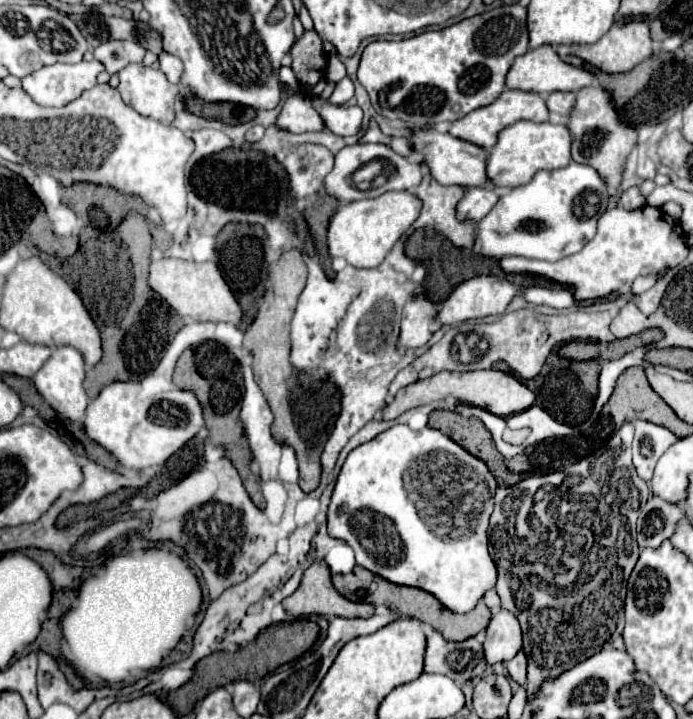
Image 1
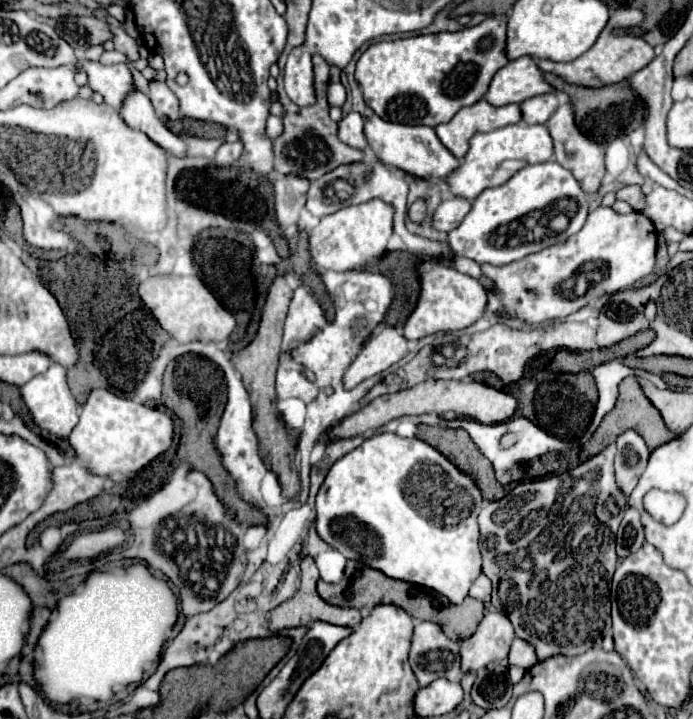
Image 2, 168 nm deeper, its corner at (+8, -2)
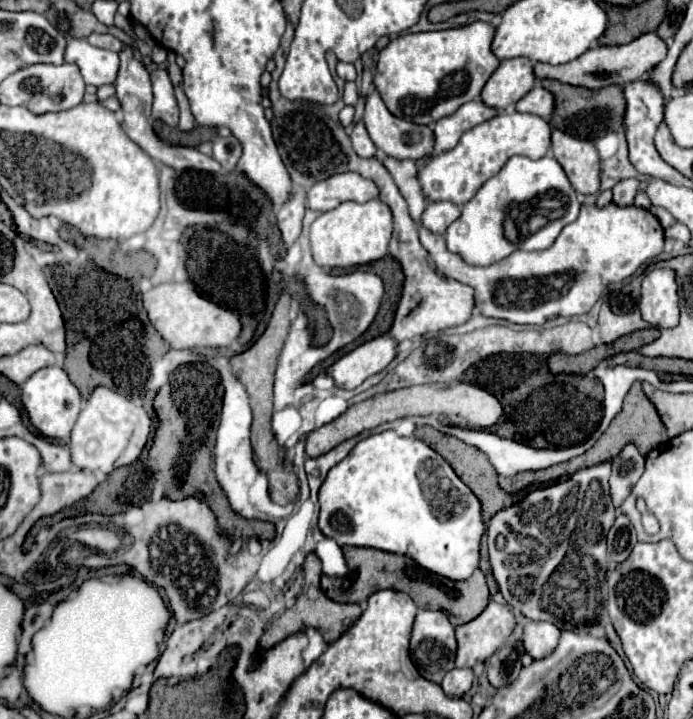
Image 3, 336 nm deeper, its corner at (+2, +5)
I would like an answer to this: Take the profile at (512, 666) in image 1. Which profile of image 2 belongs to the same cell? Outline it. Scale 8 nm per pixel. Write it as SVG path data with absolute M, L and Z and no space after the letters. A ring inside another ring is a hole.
M514 640L508 662L510 666L522 666L528 670L532 664L536 664L536 654L532 652L532 648L528 648L528 644L524 644L524 640Z

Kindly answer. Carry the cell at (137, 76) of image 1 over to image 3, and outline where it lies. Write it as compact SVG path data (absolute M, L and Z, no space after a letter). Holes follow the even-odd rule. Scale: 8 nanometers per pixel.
M70 39L64 61L78 65L84 81L96 87L114 83L118 71L118 55L114 51L94 47L86 39Z

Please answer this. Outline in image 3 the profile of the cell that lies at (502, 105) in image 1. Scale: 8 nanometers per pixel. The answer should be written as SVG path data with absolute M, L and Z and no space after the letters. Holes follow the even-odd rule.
M468 101L464 103L456 113L442 117L432 125L434 133L434 153L444 153L454 149L454 145L460 141L460 137L476 127L478 123L488 121L496 115L496 109L484 105L482 101Z

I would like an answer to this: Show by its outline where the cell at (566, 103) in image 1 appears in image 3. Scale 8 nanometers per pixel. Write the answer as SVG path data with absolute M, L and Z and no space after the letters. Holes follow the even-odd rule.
M536 85L532 87L518 103L516 103L516 111L520 113L530 113L530 115L538 115L542 119L550 117L550 109L554 109L554 97L550 97L550 91L546 91L544 87Z

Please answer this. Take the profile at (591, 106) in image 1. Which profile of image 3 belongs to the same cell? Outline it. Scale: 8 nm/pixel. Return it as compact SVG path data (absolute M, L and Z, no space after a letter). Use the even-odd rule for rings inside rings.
M562 131L552 133L552 151L556 161L568 175L570 185L580 195L598 193L600 189L600 159L596 147Z

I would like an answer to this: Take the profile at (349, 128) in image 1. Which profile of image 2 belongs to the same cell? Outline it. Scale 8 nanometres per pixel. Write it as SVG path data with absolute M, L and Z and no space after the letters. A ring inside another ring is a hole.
M350 112L338 122L338 138L352 148L364 150L366 136L364 136L364 118L358 112Z

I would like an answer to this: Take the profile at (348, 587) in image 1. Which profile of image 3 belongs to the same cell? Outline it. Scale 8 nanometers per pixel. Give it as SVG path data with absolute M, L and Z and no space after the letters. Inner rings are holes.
M348 547L348 549L344 549L344 559L346 559L346 565L348 565L346 577L322 575L322 591L332 601L338 601L338 603L362 603L374 591L398 589L398 591L408 593L420 609L440 609L440 611L444 611L452 625L462 625L466 621L472 621L488 605L486 577L480 569L476 569L470 579L452 581L452 579L434 575L434 573L422 569L410 557L386 553L386 551L380 551L380 549Z

